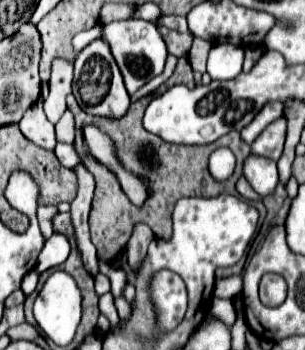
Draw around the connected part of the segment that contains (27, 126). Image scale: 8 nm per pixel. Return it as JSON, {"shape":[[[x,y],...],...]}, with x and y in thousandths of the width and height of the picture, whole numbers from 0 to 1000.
{"shape":[[[121,286],[89,314],[89,326],[62,349],[62,366],[108,411],[121,411],[148,429],[180,429],[180,417],[187,417],[180,360],[141,326],[141,286]]]}

